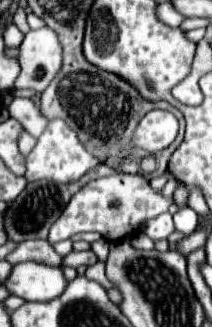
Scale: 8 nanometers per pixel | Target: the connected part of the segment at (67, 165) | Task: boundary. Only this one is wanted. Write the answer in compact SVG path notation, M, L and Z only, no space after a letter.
M50 119L44 133L38 137L34 149L24 159L24 165L26 165L24 177L26 177L26 181L48 179L54 183L72 183L102 163L104 163L102 159L94 157L92 153L86 151L86 147L82 147L82 141L78 141L78 135L66 125L66 121Z

